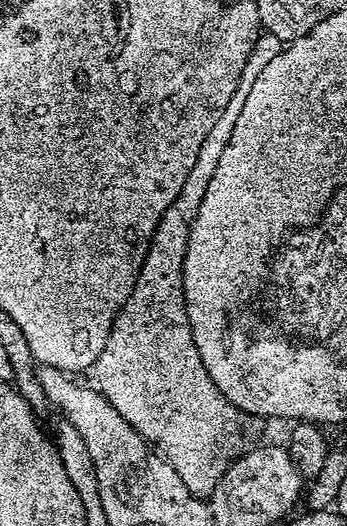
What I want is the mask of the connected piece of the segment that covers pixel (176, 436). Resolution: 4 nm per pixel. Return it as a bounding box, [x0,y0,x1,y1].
[92,37,278,499]

